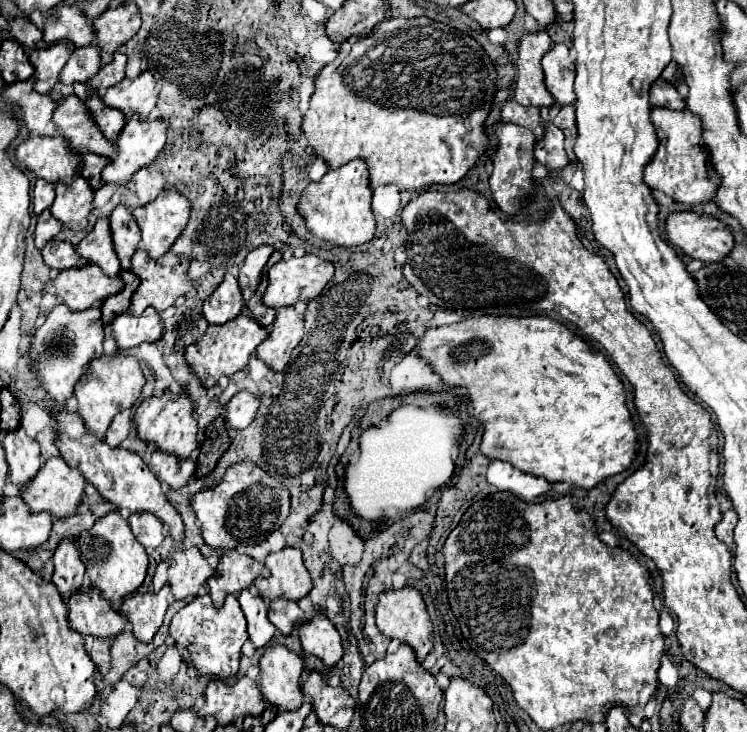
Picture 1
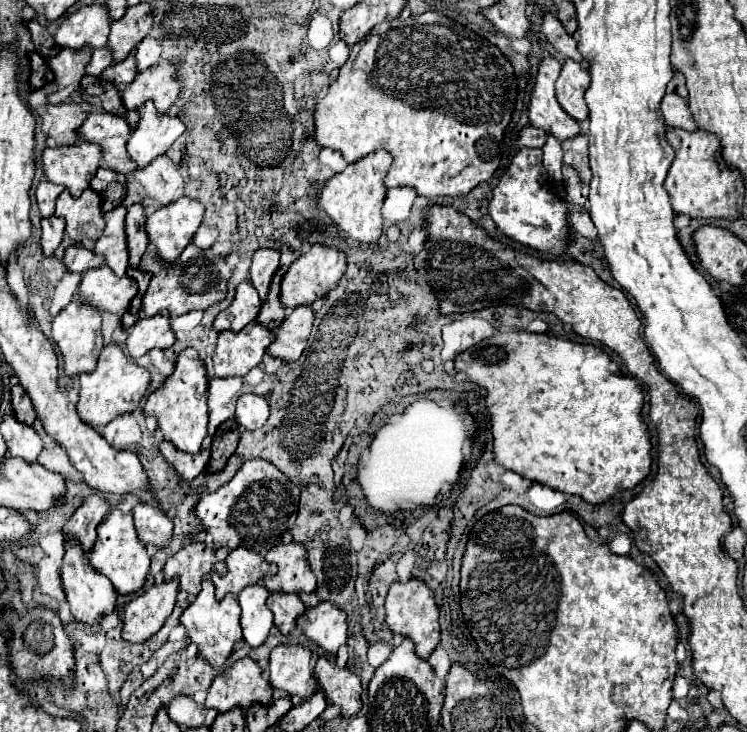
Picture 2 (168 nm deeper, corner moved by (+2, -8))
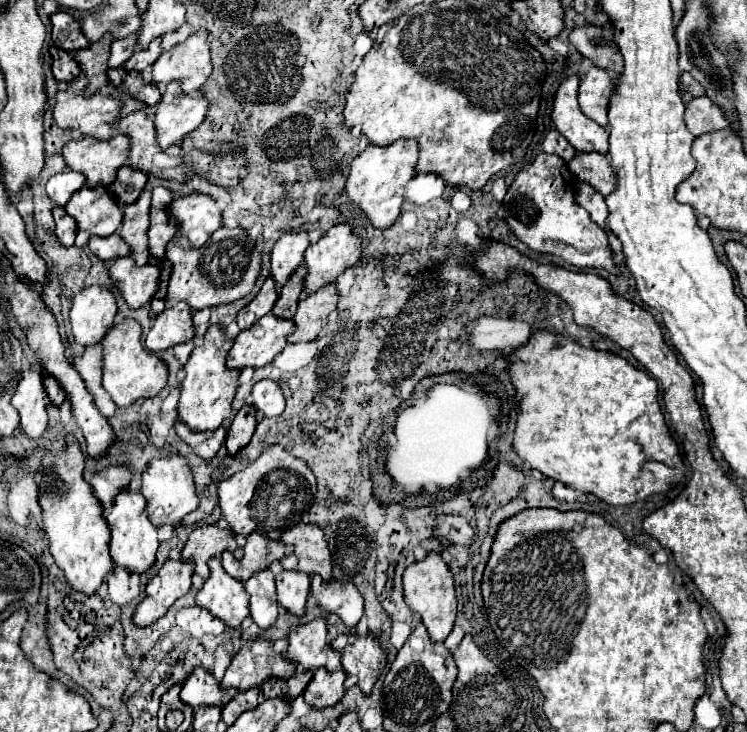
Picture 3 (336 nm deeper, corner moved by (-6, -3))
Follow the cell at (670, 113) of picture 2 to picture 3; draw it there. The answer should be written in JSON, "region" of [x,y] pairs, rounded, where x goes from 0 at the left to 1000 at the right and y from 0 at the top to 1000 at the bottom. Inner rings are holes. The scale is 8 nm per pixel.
{"region":[[[942,130],[942,133],[929,133],[926,141],[918,143],[918,171],[926,184],[937,187],[942,182],[977,173],[977,165],[967,154],[967,149]]]}

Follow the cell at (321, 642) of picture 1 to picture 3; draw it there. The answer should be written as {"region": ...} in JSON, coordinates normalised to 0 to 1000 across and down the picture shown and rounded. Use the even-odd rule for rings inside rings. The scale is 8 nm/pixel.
{"region":[[[461,794],[431,796],[428,805],[420,807],[420,816],[426,827],[452,840],[466,857],[474,857],[487,837],[487,816],[474,796]]]}

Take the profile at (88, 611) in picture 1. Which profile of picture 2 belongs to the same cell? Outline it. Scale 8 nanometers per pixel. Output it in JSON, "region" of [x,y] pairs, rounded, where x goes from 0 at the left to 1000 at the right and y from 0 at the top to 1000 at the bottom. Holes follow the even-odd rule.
{"region":[[[94,738],[86,743],[88,757],[86,757],[86,768],[83,768],[83,795],[86,795],[86,806],[88,806],[88,820],[94,828],[96,842],[110,850],[110,852],[129,852],[131,847],[137,847],[142,839],[150,839],[155,833],[155,817],[158,811],[153,809],[147,792],[142,792],[142,787],[126,781],[126,776],[120,776],[120,768],[115,762],[115,757],[107,751],[104,740]]]}

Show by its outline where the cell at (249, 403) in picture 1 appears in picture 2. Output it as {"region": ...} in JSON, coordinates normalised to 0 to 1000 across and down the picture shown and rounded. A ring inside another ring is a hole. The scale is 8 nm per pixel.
{"region":[[[324,538],[316,552],[316,577],[324,587],[345,587],[361,566],[359,546],[343,538]]]}

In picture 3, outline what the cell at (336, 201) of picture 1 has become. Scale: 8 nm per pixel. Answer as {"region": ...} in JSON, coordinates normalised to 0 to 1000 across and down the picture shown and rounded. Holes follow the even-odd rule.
{"region":[[[533,190],[519,201],[495,198],[471,220],[469,242],[463,247],[463,264],[498,299],[501,310],[519,313],[533,299],[541,275],[538,258],[552,242],[557,242],[557,220],[560,195],[554,190]]]}

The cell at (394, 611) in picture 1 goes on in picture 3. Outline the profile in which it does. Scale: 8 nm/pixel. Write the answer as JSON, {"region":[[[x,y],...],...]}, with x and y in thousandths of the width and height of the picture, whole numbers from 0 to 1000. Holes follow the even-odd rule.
{"region":[[[573,755],[568,766],[557,766],[541,780],[541,816],[554,837],[565,840],[565,851],[573,859],[578,876],[594,876],[605,862],[610,846],[610,805],[602,775],[586,755]]]}

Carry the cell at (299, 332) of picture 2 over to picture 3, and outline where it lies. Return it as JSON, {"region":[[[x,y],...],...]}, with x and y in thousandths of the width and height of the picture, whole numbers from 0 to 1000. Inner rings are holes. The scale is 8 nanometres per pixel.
{"region":[[[442,387],[431,392],[423,400],[415,400],[399,414],[394,441],[396,452],[388,458],[388,469],[402,469],[402,466],[420,466],[431,447],[439,439],[439,430],[450,422],[452,414],[452,395],[450,387]]]}

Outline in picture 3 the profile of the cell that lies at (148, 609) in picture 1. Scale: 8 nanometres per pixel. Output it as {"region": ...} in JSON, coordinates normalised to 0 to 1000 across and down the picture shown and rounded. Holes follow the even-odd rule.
{"region":[[[225,764],[214,780],[198,791],[195,816],[185,824],[177,840],[179,851],[185,851],[185,857],[209,851],[209,846],[214,846],[238,816],[254,807],[257,783],[260,769]]]}

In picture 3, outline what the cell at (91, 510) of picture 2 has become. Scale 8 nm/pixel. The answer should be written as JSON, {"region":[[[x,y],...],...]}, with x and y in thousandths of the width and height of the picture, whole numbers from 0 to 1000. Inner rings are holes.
{"region":[[[147,635],[134,646],[123,649],[123,665],[126,665],[126,676],[134,682],[134,687],[145,695],[153,687],[153,679],[158,676],[158,671],[163,671],[177,654],[177,641],[166,638],[166,635]]]}

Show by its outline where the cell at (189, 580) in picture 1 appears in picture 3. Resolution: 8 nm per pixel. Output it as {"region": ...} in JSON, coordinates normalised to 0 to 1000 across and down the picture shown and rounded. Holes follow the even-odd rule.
{"region":[[[273,717],[273,720],[262,720],[246,750],[244,750],[244,764],[249,766],[260,766],[262,772],[262,783],[268,788],[278,786],[278,764],[295,758],[297,753],[308,753],[317,764],[324,762],[325,751],[320,749],[315,730],[305,720],[295,720],[295,717]]]}

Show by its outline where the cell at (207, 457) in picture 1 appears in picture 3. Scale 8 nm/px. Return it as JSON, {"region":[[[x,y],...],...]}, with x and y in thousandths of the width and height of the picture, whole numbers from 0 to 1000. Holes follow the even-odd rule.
{"region":[[[327,553],[316,570],[311,583],[305,586],[305,600],[303,600],[303,611],[308,622],[316,622],[327,608],[332,608],[332,602],[337,600],[343,586],[343,556],[340,553]]]}

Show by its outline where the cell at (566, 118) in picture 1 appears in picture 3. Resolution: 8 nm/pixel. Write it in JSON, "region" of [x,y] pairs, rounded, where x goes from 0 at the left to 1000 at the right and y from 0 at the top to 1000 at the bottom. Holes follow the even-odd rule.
{"region":[[[771,212],[771,217],[763,220],[760,231],[774,247],[793,253],[809,269],[825,258],[822,234],[817,231],[814,217],[806,212]]]}

